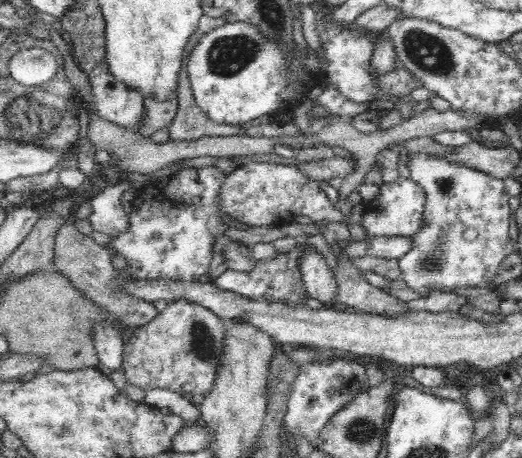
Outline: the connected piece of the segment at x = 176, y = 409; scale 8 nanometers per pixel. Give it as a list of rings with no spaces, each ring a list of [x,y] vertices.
[[[168,388],[151,389],[145,393],[143,403],[171,411],[174,415],[179,415],[187,420],[190,426],[200,422],[200,408],[189,399],[185,399],[183,394]]]

